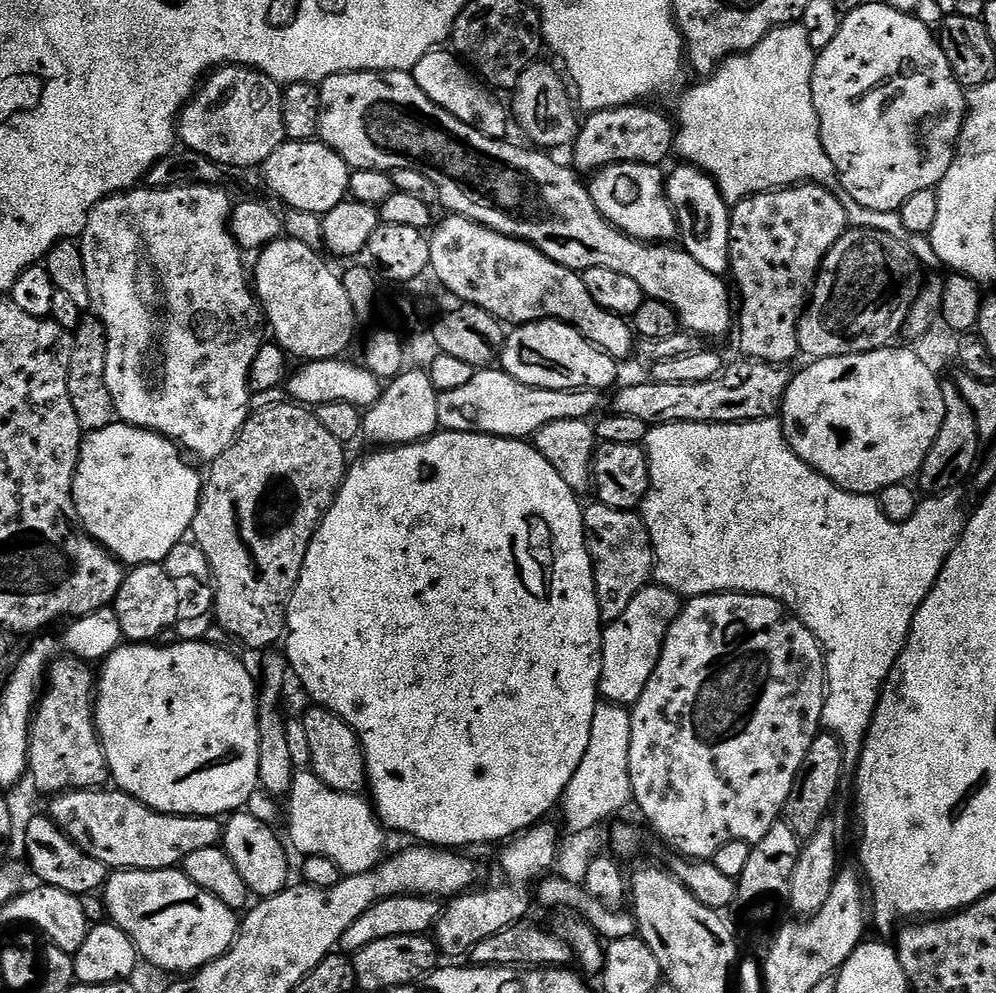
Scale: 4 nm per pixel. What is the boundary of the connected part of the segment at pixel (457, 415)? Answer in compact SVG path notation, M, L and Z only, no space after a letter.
M496 366L473 371L470 382L459 390L440 393L438 398L438 418L441 429L445 432L473 432L483 436L506 436L509 440L535 437L542 426L550 422L566 422L567 420L588 420L601 411L604 400L595 388L575 388L574 390L546 390L538 386L526 386L518 382L510 373Z

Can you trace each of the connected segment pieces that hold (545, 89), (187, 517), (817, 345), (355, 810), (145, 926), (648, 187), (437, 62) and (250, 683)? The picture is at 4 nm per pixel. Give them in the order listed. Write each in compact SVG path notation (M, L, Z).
M544 63L531 64L524 71L520 81L516 83L514 89L516 97L513 98L512 104L510 103L510 108L514 113L515 123L516 120L520 123L521 130L533 140L531 143L537 149L553 150L552 148L564 148L567 144L569 147L575 141L578 131L577 109L574 107L573 97L572 100L568 97L569 85L565 77L563 75L560 77L550 65Z
M117 422L87 433L80 445L80 461L72 483L72 497L84 531L125 566L163 562L189 535L200 505L201 473L199 476L183 458L181 449L172 441L133 424Z
M849 227L826 254L820 274L816 277L816 286L800 315L801 353L812 360L825 360L889 347L899 337L911 306L921 292L920 272L920 261L898 238L890 238L890 234L882 234L878 230Z
M311 770L297 771L296 776L292 780L292 788L288 791L286 803L288 803L288 836L292 839L291 847L300 851L301 857L305 856L321 856L322 858L330 858L330 862L334 862L340 868L344 876L353 876L354 874L362 874L363 872L371 872L377 864L385 859L384 852L384 835L386 829L380 823L373 805L360 794L351 792L339 792L330 786L323 784L316 773Z
M176 868L157 872L125 872L116 870L109 875L102 889L104 904L108 907L111 923L122 929L133 942L139 955L164 972L195 974L208 964L222 958L232 948L238 935L238 916L218 898L194 886L188 875Z
M612 164L609 168L602 168L599 172L595 173L590 180L590 191L592 194L592 201L594 206L600 213L602 213L605 218L607 218L613 226L617 228L618 231L624 232L627 236L634 237L635 240L642 240L645 244L651 244L653 246L663 245L665 242L675 241L678 236L678 229L676 227L676 215L672 209L672 204L668 200L668 193L666 191L666 176L665 173L660 173L661 169L655 164Z
M437 50L428 52L422 62L418 62L411 68L414 82L418 82L420 89L426 93L432 101L442 110L454 114L466 126L478 130L495 140L503 140L509 134L508 120L510 124L510 112L507 107L500 105L500 100L495 91L489 90L465 65L459 56L451 51Z
M203 639L196 641L184 641L173 642L174 644L164 645L163 642L151 642L151 643L129 643L125 642L120 647L115 648L114 651L108 655L108 659L103 661L102 667L98 672L98 683L96 686L96 730L100 733L100 741L104 747L104 753L106 754L106 762L108 763L108 770L110 773L110 780L113 785L119 791L125 792L128 796L133 796L138 802L142 802L147 808L152 808L156 812L165 812L171 816L214 816L217 818L223 817L225 814L235 813L237 810L243 809L244 804L251 798L255 792L258 792L258 785L260 782L260 775L258 774L258 726L260 725L260 719L256 713L258 707L258 684L252 676L248 673L248 668L235 656L232 652L227 652L224 648L219 648L216 644L208 644Z

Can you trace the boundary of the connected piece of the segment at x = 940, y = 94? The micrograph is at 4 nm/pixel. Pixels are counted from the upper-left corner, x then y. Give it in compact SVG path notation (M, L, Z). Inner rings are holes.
M882 2L864 4L841 19L834 42L830 42L830 46L826 46L816 56L816 67L812 69L812 101L820 123L822 146L830 162L836 167L839 187L844 187L843 191L850 198L854 198L854 202L879 212L895 212L906 202L906 198L910 198L910 194L918 194L918 190L927 188L935 189L939 185L940 179L946 174L946 170L950 170L952 159L956 156L956 142L960 139L960 128L964 124L966 111L965 89L953 78L950 62L933 29L922 26L922 22L918 22L915 15L907 16L898 10L890 10L890 6Z

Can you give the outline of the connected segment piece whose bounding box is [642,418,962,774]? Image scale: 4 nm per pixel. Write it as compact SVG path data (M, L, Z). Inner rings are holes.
M779 419L771 420L755 420L754 422L746 422L745 424L658 424L648 429L648 436L644 439L642 445L645 452L648 453L648 461L650 462L650 482L652 483L648 493L644 496L642 505L642 519L646 530L650 534L650 542L652 543L652 552L656 556L656 567L654 569L655 583L662 588L669 588L672 592L676 592L682 598L691 598L693 596L714 596L717 592L751 592L757 596L769 596L784 605L793 616L797 617L802 623L812 631L814 638L820 643L824 650L824 663L826 665L826 699L824 702L824 723L823 727L831 732L833 736L840 739L844 746L844 770L845 773L855 773L860 766L860 752L864 749L864 738L868 735L868 728L872 725L872 719L876 713L876 704L880 700L880 694L884 687L884 683L888 681L888 676L896 668L896 659L904 653L904 647L908 641L908 635L912 633L912 623L916 617L916 610L922 606L922 602L932 593L932 588L940 579L940 573L944 571L944 564L948 561L948 555L956 547L957 540L962 535L962 519L960 520L960 508L956 505L955 495L948 494L943 498L928 498L920 505L920 509L914 514L914 518L910 518L901 524L895 524L888 521L886 514L880 508L879 499L876 496L860 496L856 492L848 492L845 488L840 488L833 480L827 480L821 472L816 472L807 462L798 455L788 445L788 439L784 436L784 425Z

